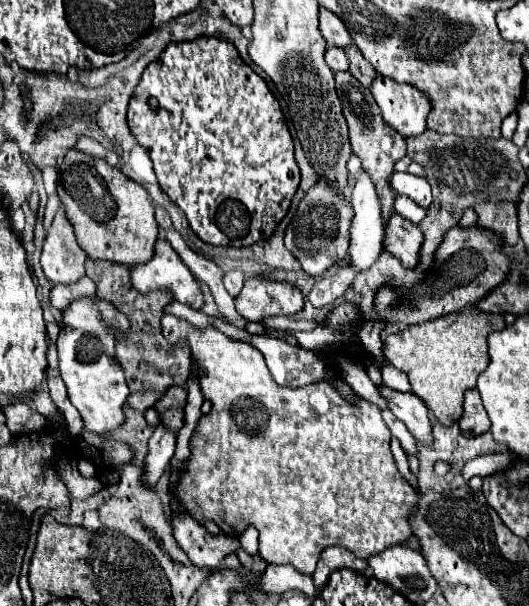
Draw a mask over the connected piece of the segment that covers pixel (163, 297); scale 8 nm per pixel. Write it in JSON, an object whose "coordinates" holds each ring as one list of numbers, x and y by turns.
{"coordinates":[[87,260,87,276,97,284,97,296,103,300,111,300,131,322,131,332,127,336,119,336,117,342,117,360,125,372,127,384,131,388,131,396,127,404,133,410,147,410,155,404,159,396,169,386,185,386,191,372,191,352,187,344,169,344,163,334,159,320,163,316,163,308,173,300,169,292,151,292,149,296,139,294,129,282,129,268,115,262,99,262]]}

